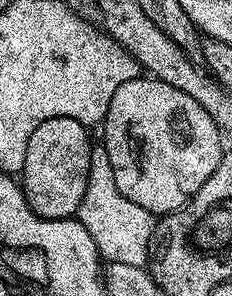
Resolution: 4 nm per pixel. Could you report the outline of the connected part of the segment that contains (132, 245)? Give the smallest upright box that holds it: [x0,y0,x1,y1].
[76,167,155,266]

